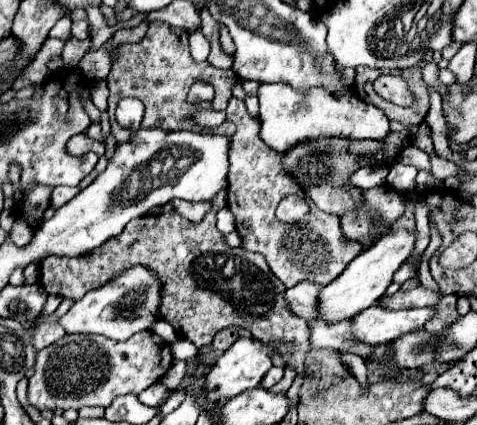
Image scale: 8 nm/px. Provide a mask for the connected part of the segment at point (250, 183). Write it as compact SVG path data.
M232 97L226 109L226 119L236 125L230 147L230 171L228 171L228 209L236 219L236 231L242 239L240 247L246 251L258 251L264 255L270 271L286 285L298 285L300 281L312 281L328 285L336 279L346 265L364 249L358 241L350 241L340 233L340 219L320 211L310 203L308 217L300 223L280 223L276 219L276 207L286 195L308 197L282 169L282 157L270 149L258 135L260 119L252 117L242 99Z

